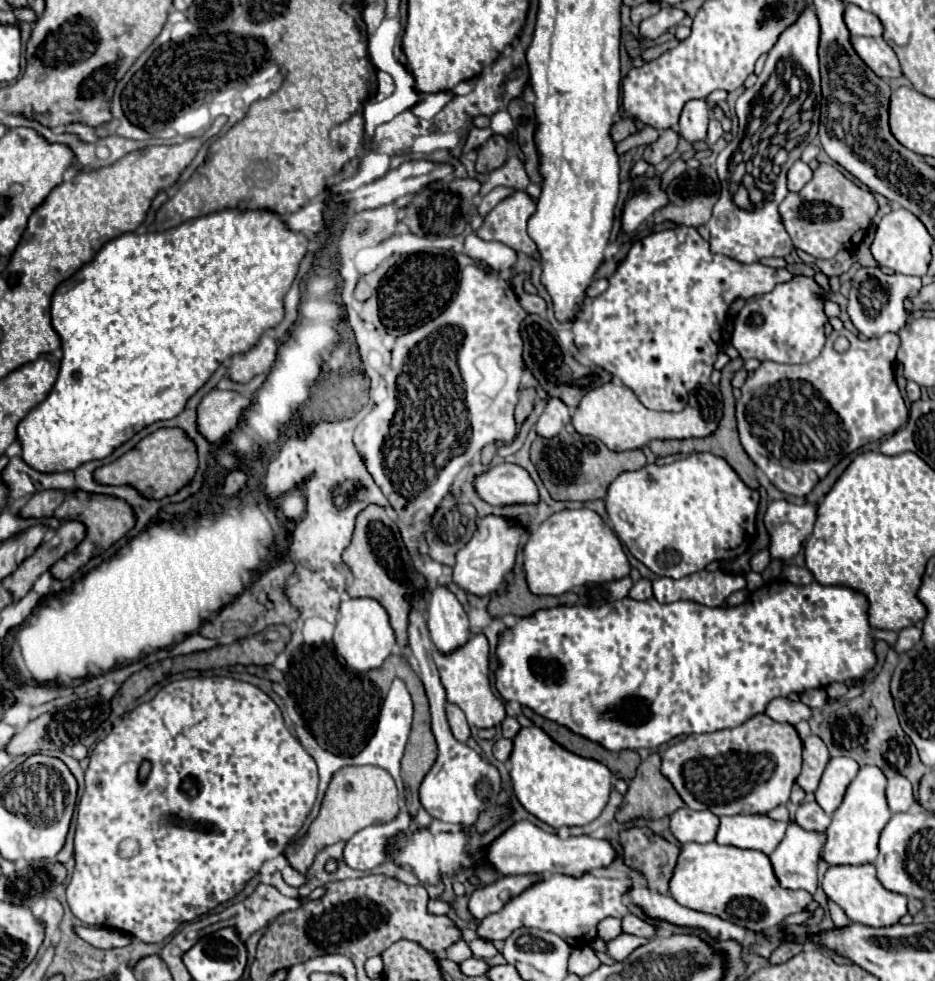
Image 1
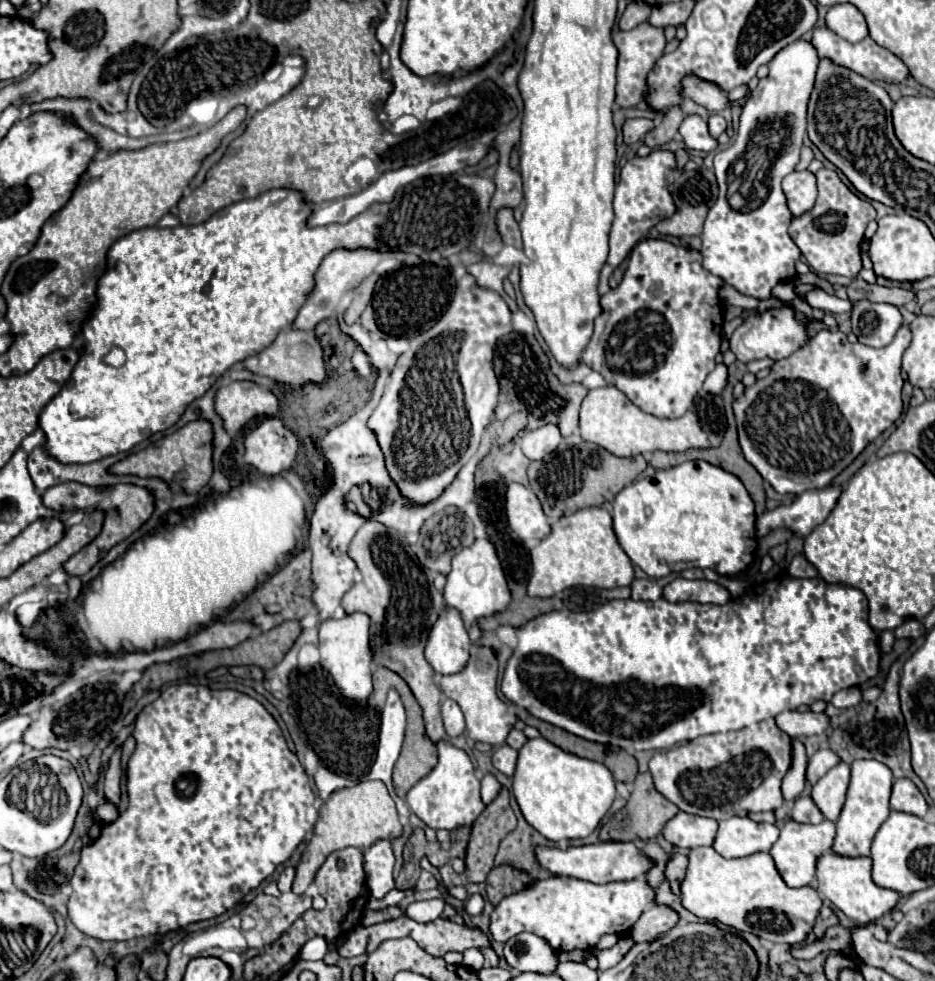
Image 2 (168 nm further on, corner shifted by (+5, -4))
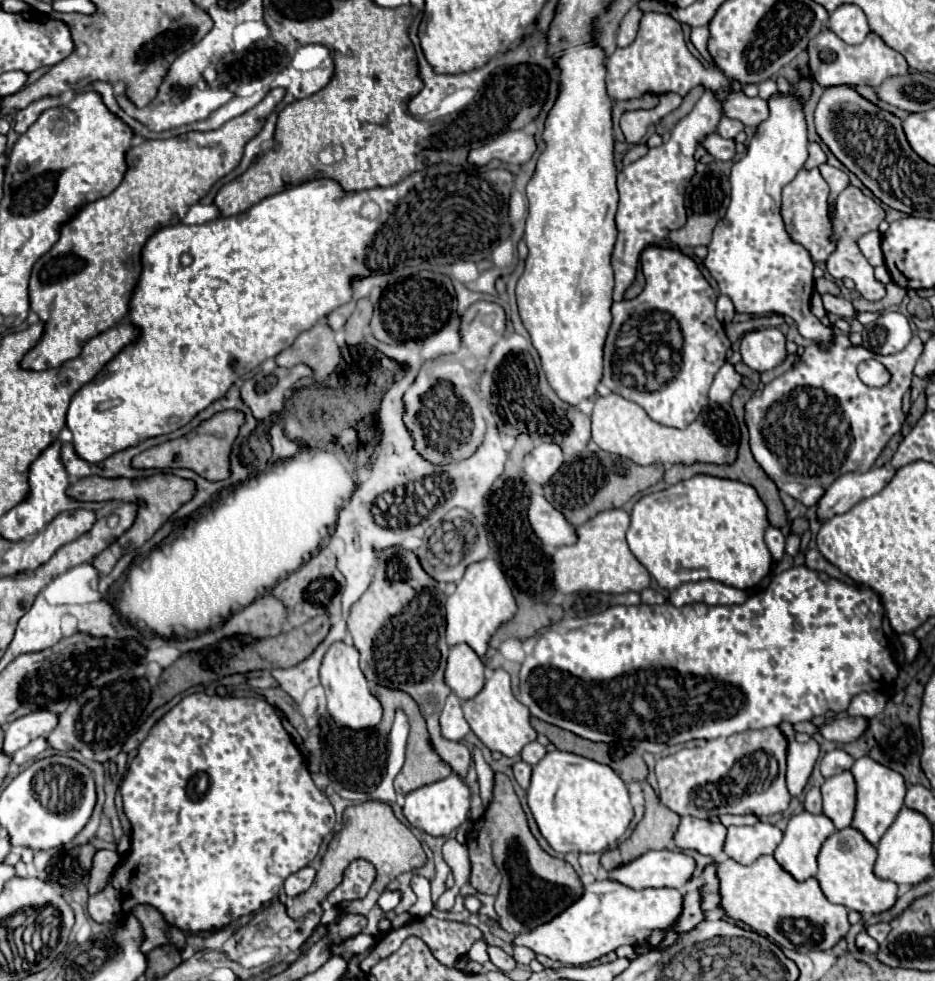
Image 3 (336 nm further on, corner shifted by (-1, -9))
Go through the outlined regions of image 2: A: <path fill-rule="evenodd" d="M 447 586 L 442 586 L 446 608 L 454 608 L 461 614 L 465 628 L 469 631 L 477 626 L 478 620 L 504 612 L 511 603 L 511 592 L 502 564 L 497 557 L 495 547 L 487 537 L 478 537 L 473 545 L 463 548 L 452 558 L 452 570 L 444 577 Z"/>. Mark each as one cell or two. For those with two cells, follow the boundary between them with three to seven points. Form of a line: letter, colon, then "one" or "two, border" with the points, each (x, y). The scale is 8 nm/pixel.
A: one

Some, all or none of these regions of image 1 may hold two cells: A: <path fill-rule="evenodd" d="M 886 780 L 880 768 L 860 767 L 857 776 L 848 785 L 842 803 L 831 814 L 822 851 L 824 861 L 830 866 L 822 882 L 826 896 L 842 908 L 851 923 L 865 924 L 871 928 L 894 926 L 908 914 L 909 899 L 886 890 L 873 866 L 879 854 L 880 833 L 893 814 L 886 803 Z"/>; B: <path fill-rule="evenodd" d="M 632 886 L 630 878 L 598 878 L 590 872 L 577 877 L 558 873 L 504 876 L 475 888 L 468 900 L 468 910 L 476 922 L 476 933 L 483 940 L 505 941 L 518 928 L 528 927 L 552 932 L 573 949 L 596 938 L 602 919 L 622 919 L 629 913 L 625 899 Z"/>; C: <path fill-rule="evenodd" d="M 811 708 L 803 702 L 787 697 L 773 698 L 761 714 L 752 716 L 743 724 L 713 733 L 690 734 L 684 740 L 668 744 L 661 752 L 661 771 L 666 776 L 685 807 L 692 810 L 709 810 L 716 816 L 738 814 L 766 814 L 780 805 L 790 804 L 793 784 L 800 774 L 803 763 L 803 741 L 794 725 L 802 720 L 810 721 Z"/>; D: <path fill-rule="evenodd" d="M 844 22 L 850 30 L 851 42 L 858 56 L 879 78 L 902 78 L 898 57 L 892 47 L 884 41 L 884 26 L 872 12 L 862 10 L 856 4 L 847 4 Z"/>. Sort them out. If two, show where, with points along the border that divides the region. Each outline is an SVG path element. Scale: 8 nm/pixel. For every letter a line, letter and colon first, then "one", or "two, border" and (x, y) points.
A: two, border (872, 864), (845, 864), (830, 867)
B: two, border (543, 876), (538, 882), (512, 897), (498, 911), (476, 922)
C: two, border (762, 713), (776, 721), (788, 721), (793, 725)
D: two, border (882, 36), (866, 36), (851, 37)

